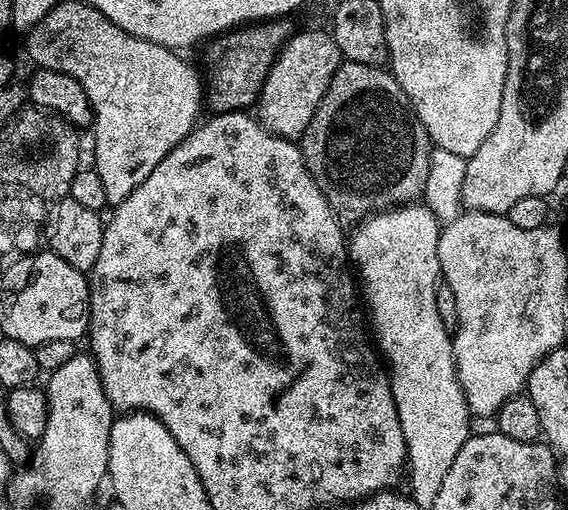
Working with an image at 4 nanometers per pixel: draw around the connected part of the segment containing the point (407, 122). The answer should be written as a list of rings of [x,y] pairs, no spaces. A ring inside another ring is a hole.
[[[347,60],[341,61],[334,72],[310,124],[306,124],[298,139],[298,145],[310,176],[314,176],[318,188],[322,188],[336,217],[351,224],[359,223],[373,212],[415,203],[426,188],[434,149],[432,137],[418,120],[394,75],[378,66]]]

